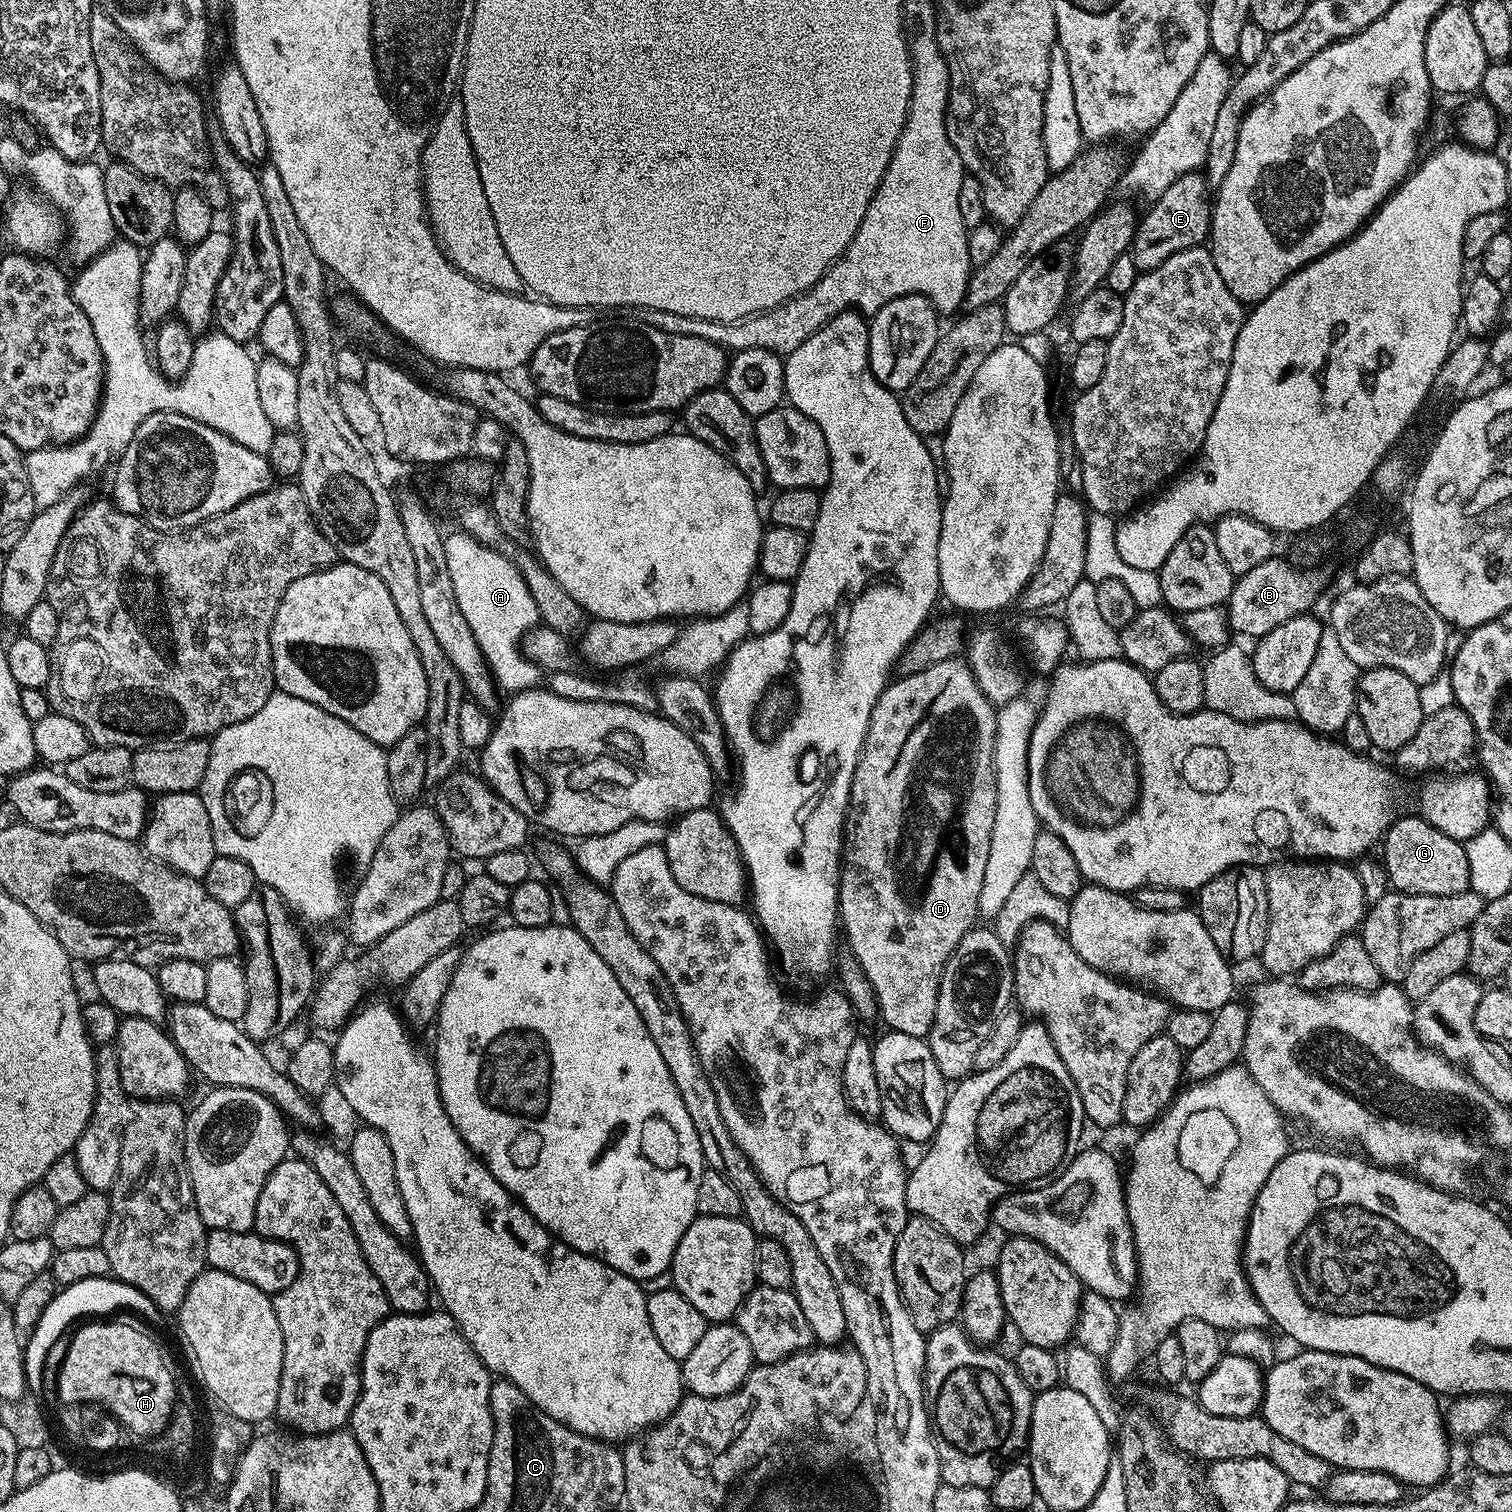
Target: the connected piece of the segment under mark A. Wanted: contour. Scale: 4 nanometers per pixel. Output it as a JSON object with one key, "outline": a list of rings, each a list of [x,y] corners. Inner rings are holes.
{"outline":[[[463,530],[447,533],[444,536],[446,550],[446,566],[450,566],[450,579],[454,581],[454,598],[458,598],[458,606],[466,618],[467,625],[474,632],[474,638],[486,658],[488,668],[492,671],[492,679],[508,694],[524,692],[541,683],[542,669],[532,660],[524,656],[521,640],[532,628],[541,623],[538,606],[530,596],[530,590],[522,578],[522,574],[509,562],[502,553],[484,544],[478,543],[471,534]]]}

